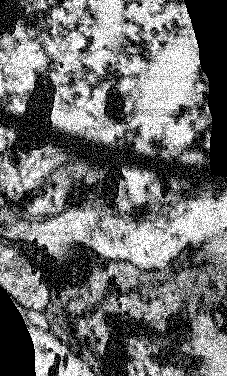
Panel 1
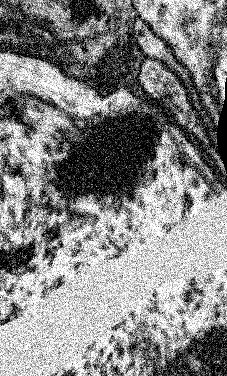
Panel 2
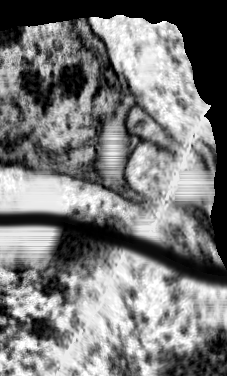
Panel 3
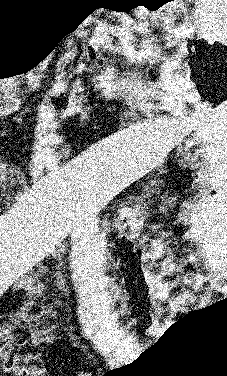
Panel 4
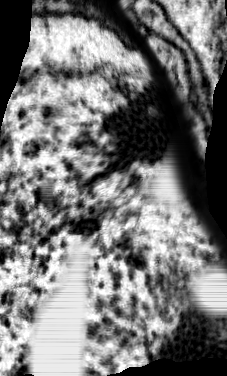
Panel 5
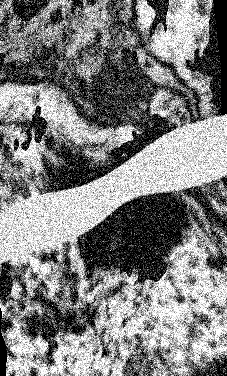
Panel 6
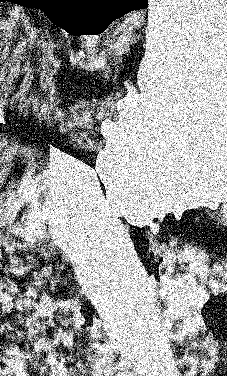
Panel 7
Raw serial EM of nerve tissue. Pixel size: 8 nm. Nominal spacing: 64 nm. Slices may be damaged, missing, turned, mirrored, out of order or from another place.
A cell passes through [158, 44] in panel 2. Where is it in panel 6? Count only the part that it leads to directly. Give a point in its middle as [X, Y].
[162, 75]

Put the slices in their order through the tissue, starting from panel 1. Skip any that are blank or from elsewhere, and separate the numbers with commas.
1, 4, 7, 3, 5, 6, 2

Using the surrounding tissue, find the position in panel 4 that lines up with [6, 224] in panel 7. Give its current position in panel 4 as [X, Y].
[163, 286]

